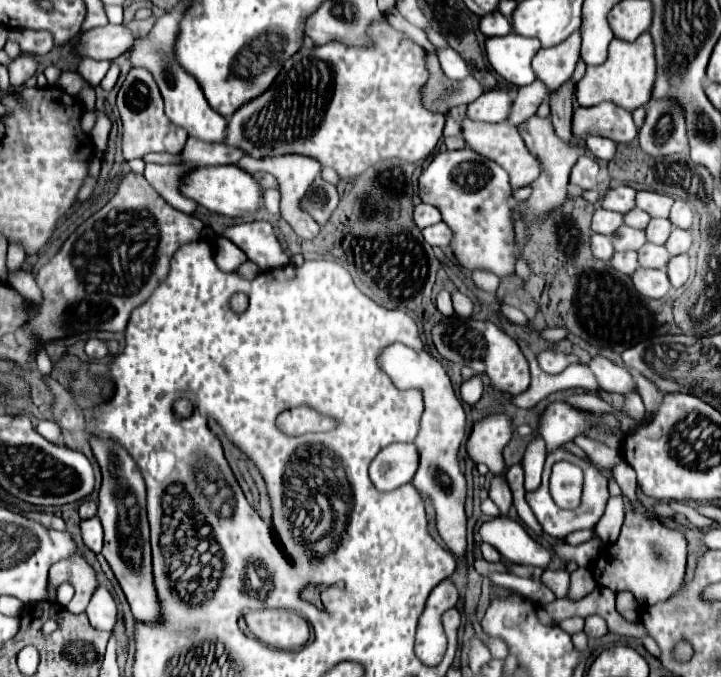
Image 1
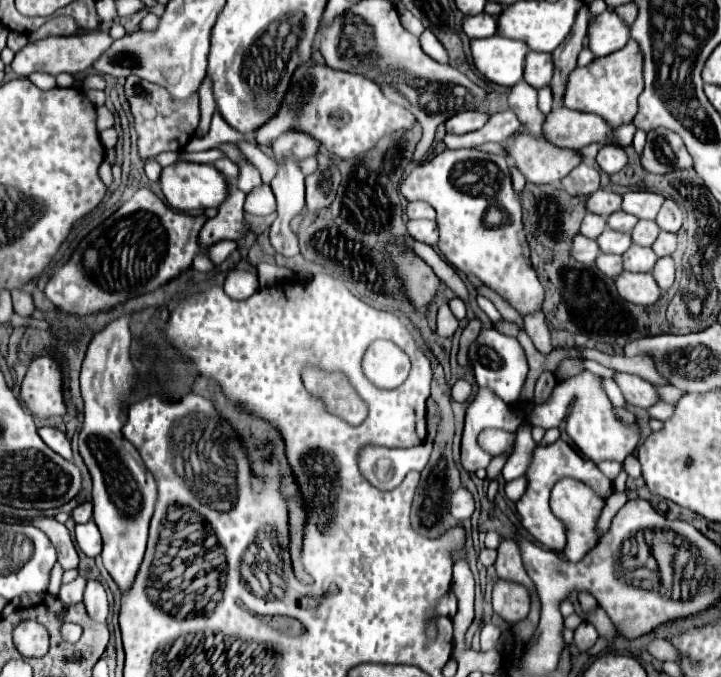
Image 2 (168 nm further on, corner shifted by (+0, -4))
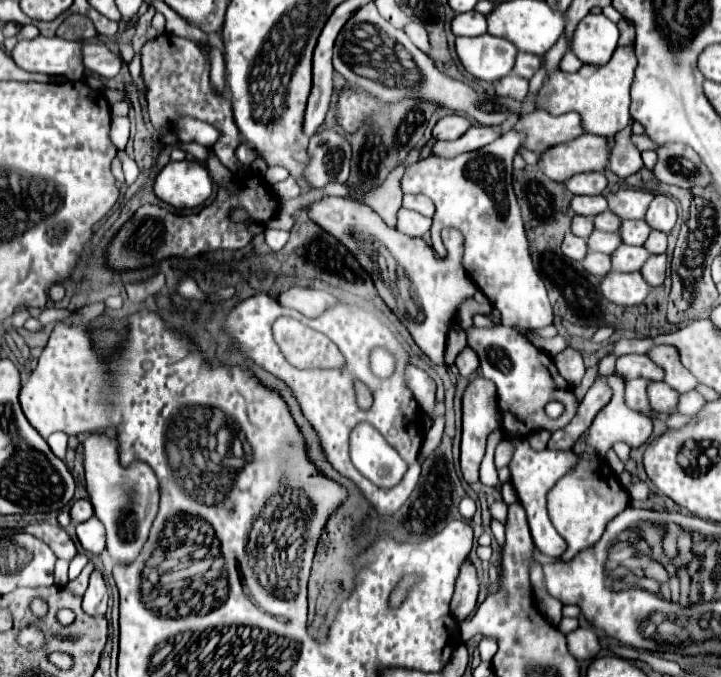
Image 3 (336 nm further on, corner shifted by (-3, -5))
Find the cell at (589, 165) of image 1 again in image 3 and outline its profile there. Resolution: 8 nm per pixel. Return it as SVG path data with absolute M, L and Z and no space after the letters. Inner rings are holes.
M587 172L587 174L575 174L565 182L565 186L573 194L601 194L607 186L607 178L603 172Z

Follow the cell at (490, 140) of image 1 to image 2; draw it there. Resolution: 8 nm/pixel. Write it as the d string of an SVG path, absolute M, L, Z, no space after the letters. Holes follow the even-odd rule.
M512 135L504 149L514 161L514 167L526 177L528 183L550 183L560 185L560 179L566 177L582 157L572 149L560 149L544 139L534 135Z

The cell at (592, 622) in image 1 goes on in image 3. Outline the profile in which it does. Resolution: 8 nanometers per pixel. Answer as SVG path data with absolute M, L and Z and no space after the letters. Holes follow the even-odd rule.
M577 628L575 632L571 632L567 636L567 646L577 660L593 660L601 650L597 634L589 628Z

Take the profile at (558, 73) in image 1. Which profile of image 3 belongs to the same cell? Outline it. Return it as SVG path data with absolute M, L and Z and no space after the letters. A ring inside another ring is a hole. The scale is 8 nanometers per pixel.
M519 52L517 58L515 58L515 66L513 66L513 72L521 78L531 78L535 74L535 70L539 68L541 64L541 58L535 56L535 54L527 54L527 52Z

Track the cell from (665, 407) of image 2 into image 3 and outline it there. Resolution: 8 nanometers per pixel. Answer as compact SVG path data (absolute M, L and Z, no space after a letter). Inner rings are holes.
M689 390L689 392L681 394L677 412L681 412L681 414L697 414L697 410L701 410L701 406L705 406L705 398L697 390Z

